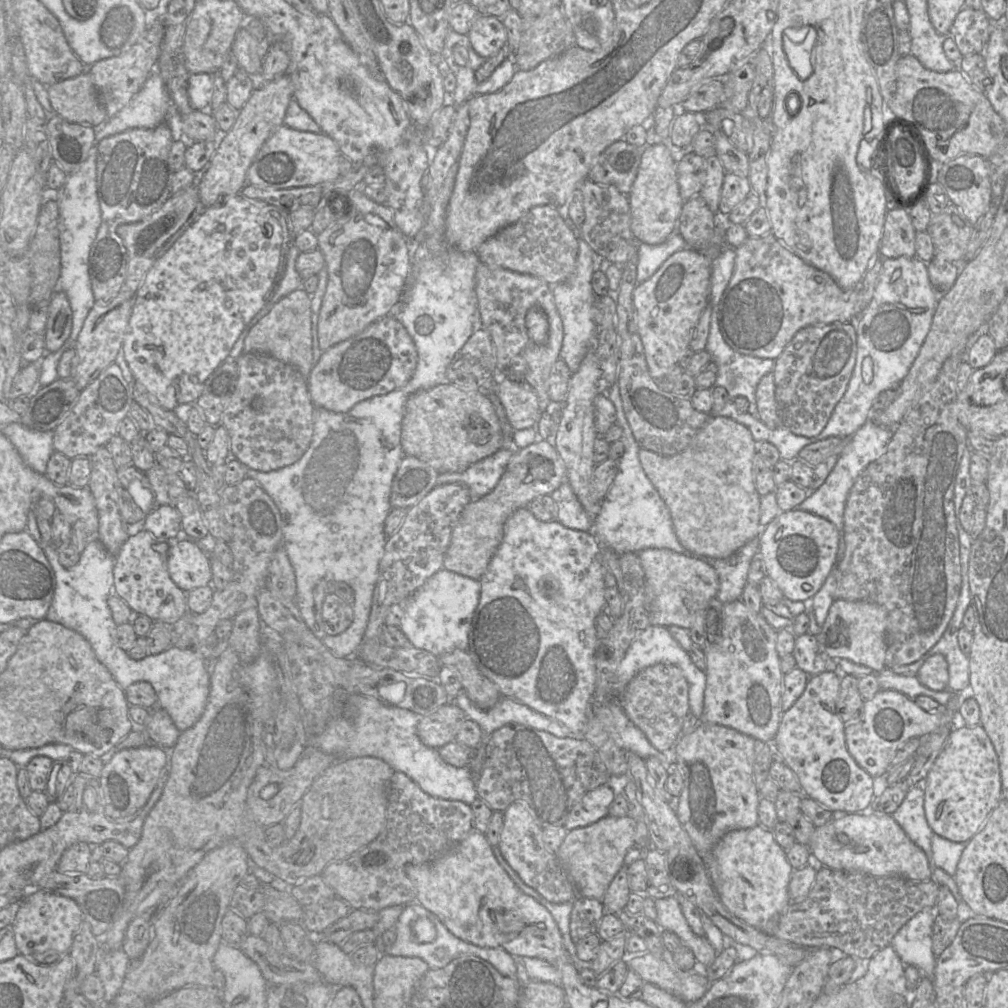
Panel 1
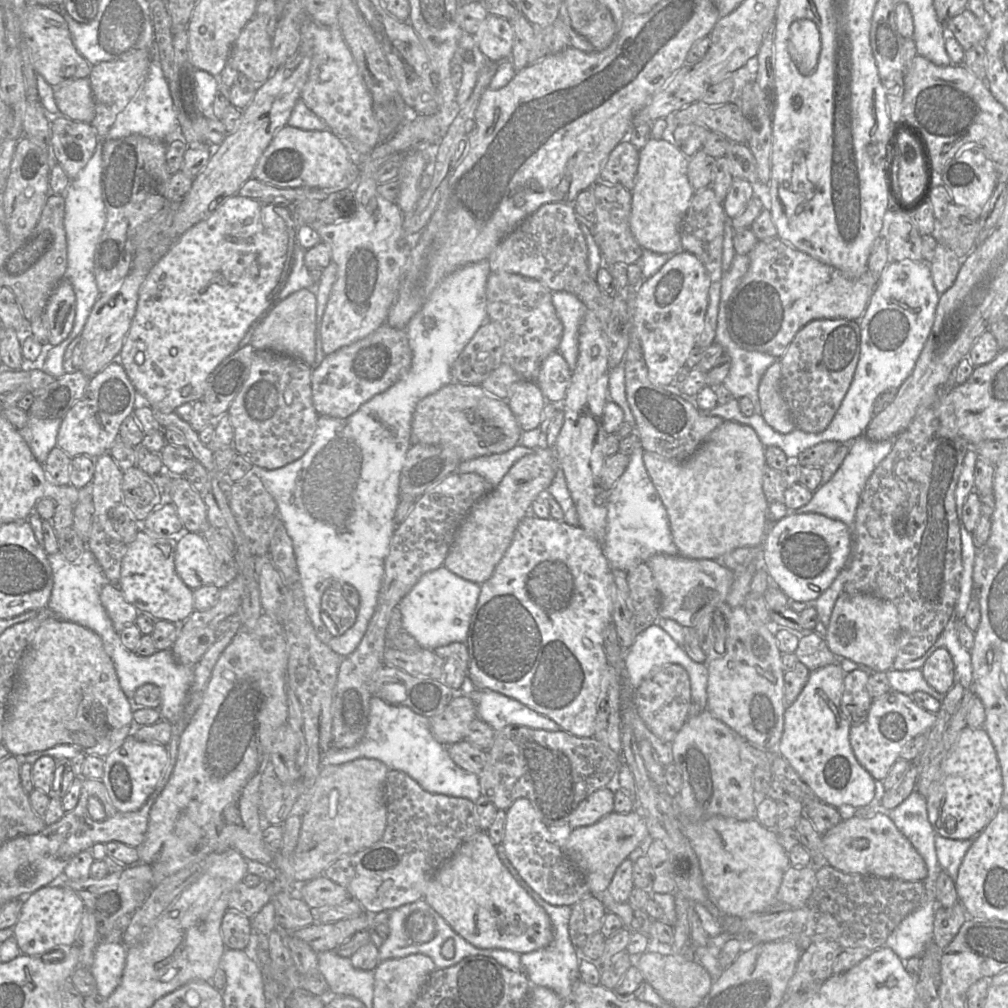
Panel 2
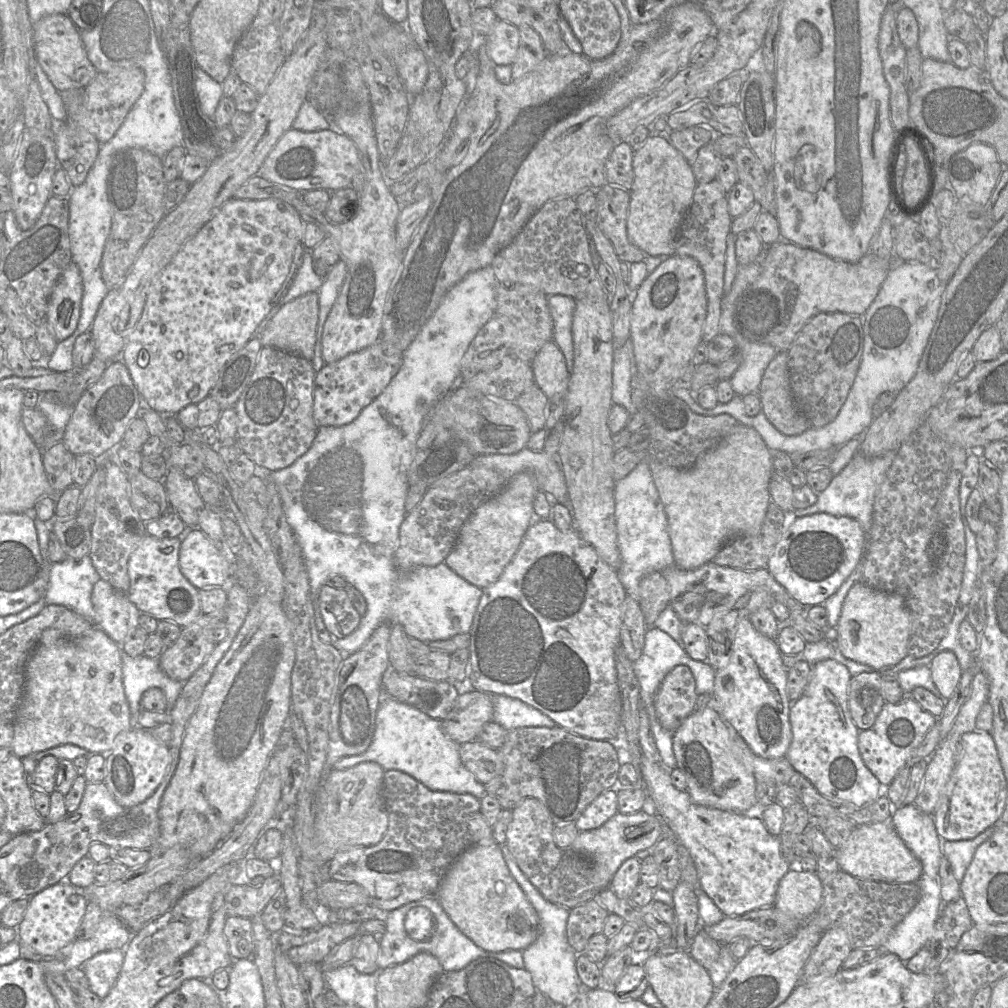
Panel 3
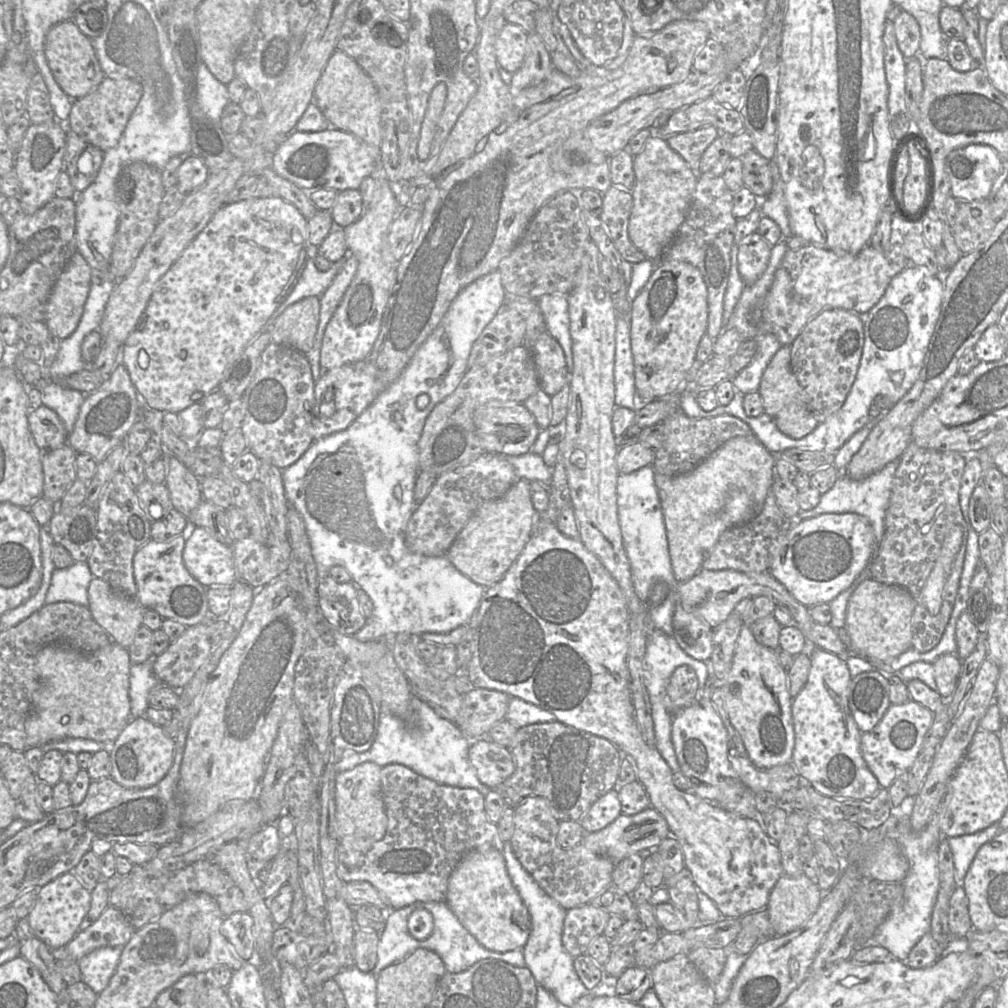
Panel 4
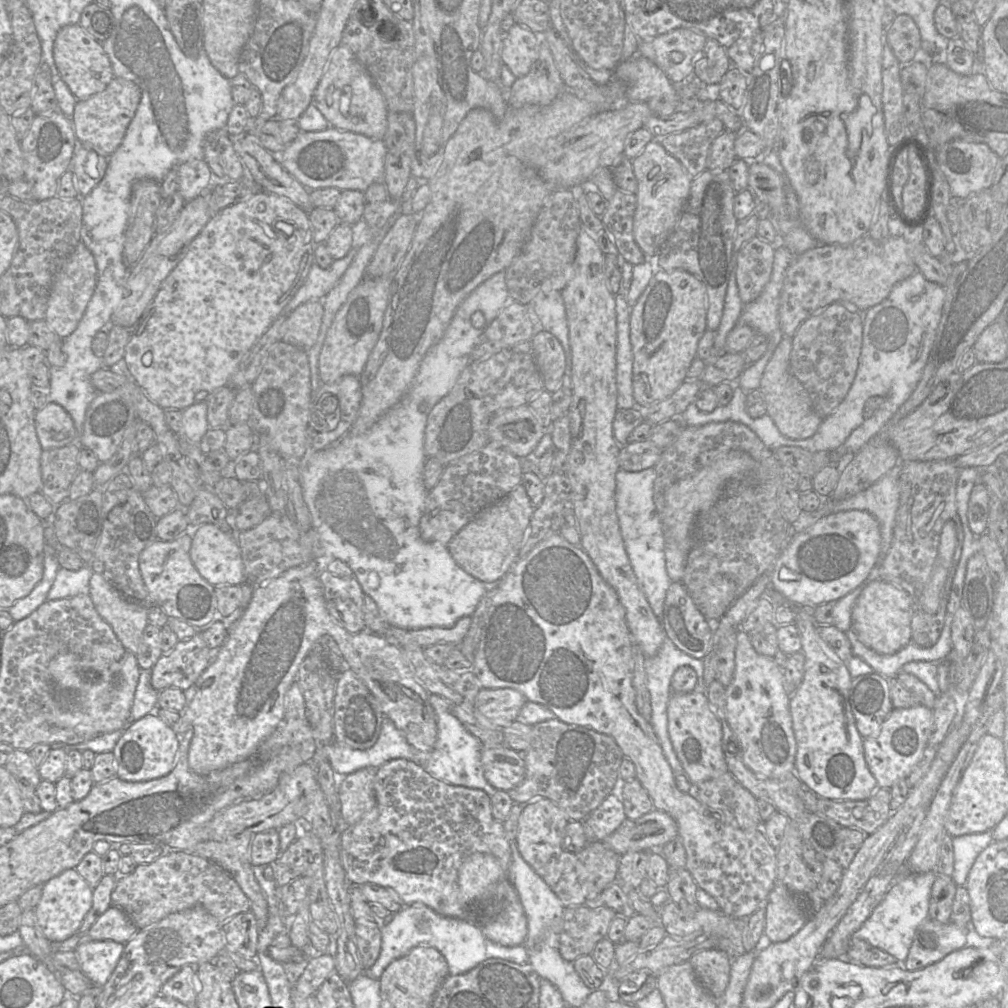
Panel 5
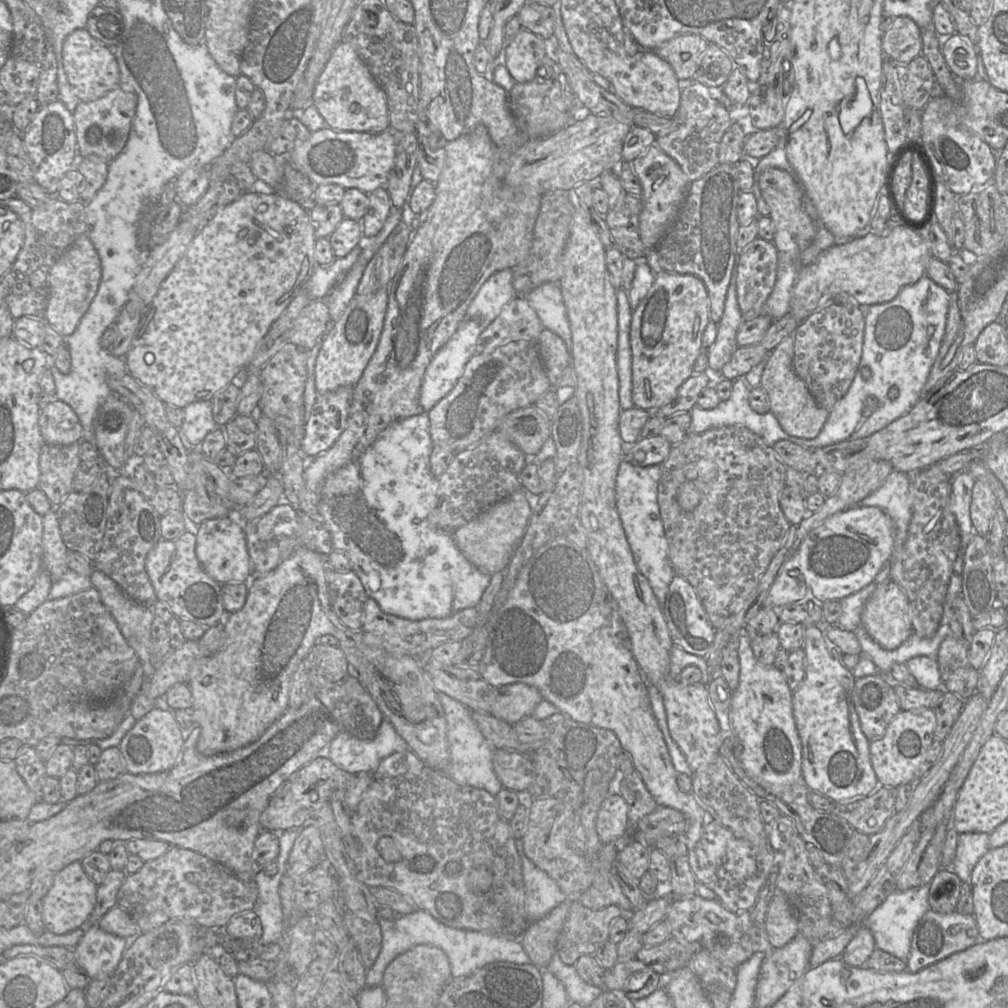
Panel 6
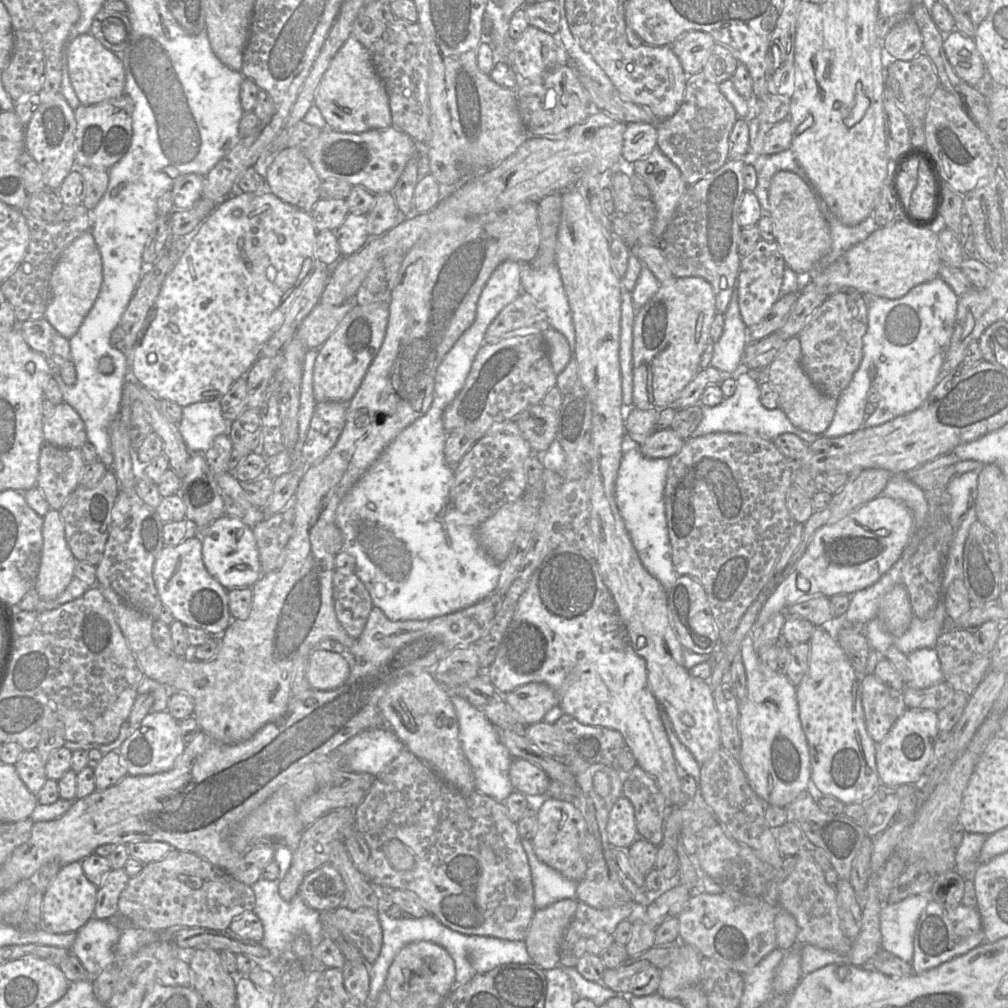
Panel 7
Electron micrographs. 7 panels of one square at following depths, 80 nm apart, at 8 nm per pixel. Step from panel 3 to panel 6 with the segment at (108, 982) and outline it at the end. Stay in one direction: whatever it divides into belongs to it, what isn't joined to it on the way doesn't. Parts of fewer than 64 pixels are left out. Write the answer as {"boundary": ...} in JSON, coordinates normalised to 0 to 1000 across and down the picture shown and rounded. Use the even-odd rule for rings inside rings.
{"boundary":[[[85,917],[82,928],[73,939],[74,953],[86,964],[90,972],[109,970],[118,956],[128,934],[101,923],[96,917]]]}

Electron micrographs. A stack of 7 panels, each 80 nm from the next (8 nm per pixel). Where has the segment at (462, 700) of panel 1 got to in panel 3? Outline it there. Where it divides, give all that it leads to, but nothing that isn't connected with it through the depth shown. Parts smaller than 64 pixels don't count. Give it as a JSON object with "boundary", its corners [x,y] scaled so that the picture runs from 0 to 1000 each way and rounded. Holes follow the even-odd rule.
{"boundary":[[[488,688],[488,715],[502,724],[516,721],[545,721],[552,717],[543,709],[521,696],[501,689]]]}

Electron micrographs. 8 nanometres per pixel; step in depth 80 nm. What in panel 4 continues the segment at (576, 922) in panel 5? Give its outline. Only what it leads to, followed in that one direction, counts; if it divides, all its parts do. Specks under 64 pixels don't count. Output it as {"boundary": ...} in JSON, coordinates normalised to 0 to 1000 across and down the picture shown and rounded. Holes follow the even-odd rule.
{"boundary":[[[586,896],[562,904],[558,925],[560,941],[568,949],[581,946],[585,936],[597,928],[606,907]]]}

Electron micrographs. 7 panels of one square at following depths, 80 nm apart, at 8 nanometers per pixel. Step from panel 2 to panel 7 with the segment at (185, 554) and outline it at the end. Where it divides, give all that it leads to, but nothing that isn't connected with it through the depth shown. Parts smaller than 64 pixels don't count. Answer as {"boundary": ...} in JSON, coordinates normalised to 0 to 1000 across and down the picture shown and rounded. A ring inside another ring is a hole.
{"boundary":[[[221,511],[198,528],[200,556],[204,565],[225,585],[250,582],[259,571],[257,548],[250,524],[228,511]]]}

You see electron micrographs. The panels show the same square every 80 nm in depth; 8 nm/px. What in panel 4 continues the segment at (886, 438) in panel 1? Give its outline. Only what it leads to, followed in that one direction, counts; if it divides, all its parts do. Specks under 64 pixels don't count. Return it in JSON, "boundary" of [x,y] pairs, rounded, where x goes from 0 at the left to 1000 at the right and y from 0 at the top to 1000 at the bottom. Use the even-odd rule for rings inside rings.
{"boundary":[[[892,455],[882,458],[875,465],[855,476],[847,476],[838,469],[833,468],[826,483],[814,491],[812,501],[805,506],[794,507],[792,516],[810,513],[818,509],[849,509],[860,513],[867,525],[866,545],[861,558],[865,559],[871,549],[872,541],[877,532],[878,512],[882,503],[887,471],[891,462]]]}

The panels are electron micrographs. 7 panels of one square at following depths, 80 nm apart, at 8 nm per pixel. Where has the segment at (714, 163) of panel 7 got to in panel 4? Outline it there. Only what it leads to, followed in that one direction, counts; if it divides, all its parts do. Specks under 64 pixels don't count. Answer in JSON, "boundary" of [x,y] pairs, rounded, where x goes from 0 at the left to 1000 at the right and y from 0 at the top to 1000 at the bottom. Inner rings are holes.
{"boundary":[[[700,125],[687,131],[679,131],[662,138],[663,144],[671,150],[692,172],[694,158],[701,146],[713,135],[708,125]]]}

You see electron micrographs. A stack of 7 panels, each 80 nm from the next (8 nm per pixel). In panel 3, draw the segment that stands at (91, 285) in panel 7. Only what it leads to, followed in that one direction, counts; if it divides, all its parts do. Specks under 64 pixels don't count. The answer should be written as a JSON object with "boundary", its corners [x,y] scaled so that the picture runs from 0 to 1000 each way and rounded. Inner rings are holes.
{"boundary":[[[70,260],[53,287],[46,312],[46,318],[58,339],[66,336],[75,327],[81,294],[81,274],[77,264]]]}

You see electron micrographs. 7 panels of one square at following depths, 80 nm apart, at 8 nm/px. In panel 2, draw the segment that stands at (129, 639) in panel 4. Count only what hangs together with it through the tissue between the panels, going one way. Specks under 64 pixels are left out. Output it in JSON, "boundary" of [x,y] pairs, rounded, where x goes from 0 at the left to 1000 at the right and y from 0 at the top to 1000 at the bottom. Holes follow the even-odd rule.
{"boundary":[[[104,579],[99,587],[99,596],[116,628],[125,621],[134,619],[138,607],[132,600],[125,597],[116,580]]]}

